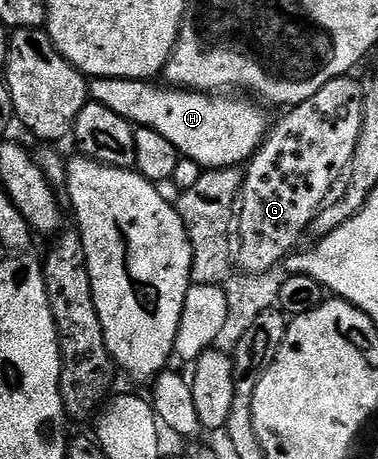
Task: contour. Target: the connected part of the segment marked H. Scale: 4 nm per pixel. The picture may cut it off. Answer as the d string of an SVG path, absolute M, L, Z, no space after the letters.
M99 76L88 85L88 95L92 103L107 106L107 110L119 114L119 118L128 120L137 128L150 128L163 134L163 138L167 138L184 159L193 160L205 170L244 165L257 153L271 127L271 119L264 112L266 109L252 99L237 94L210 94L176 86L164 87L147 80Z

